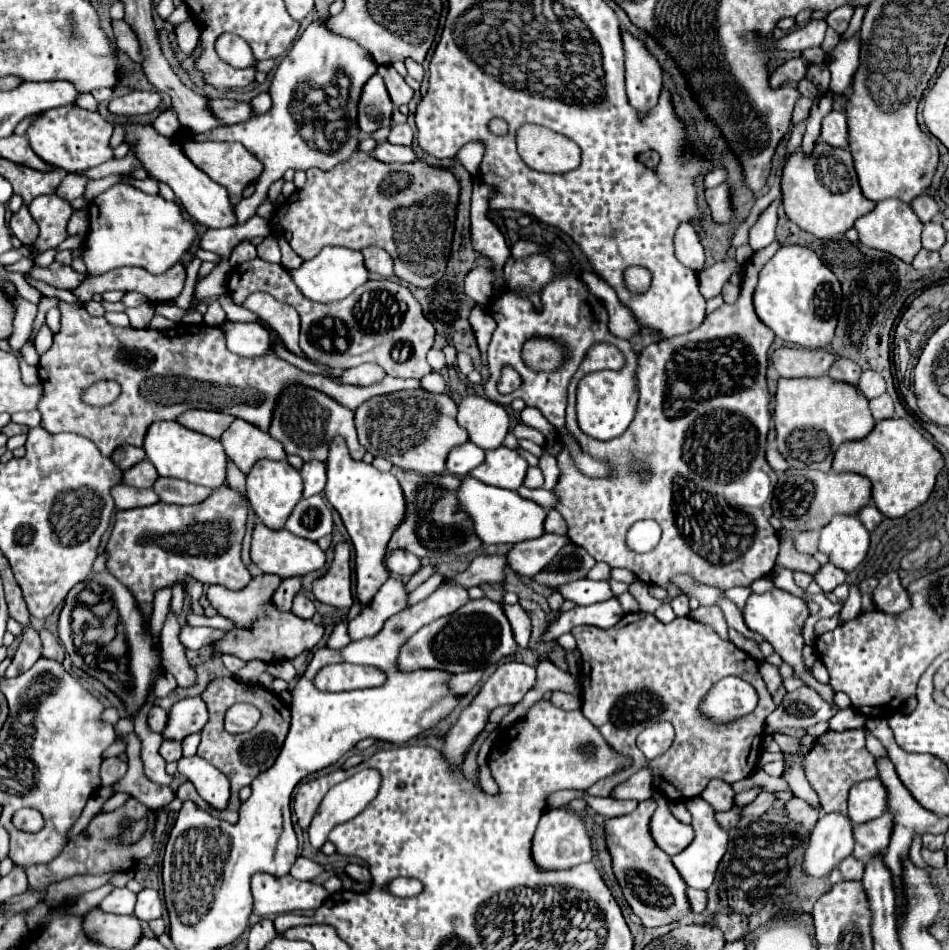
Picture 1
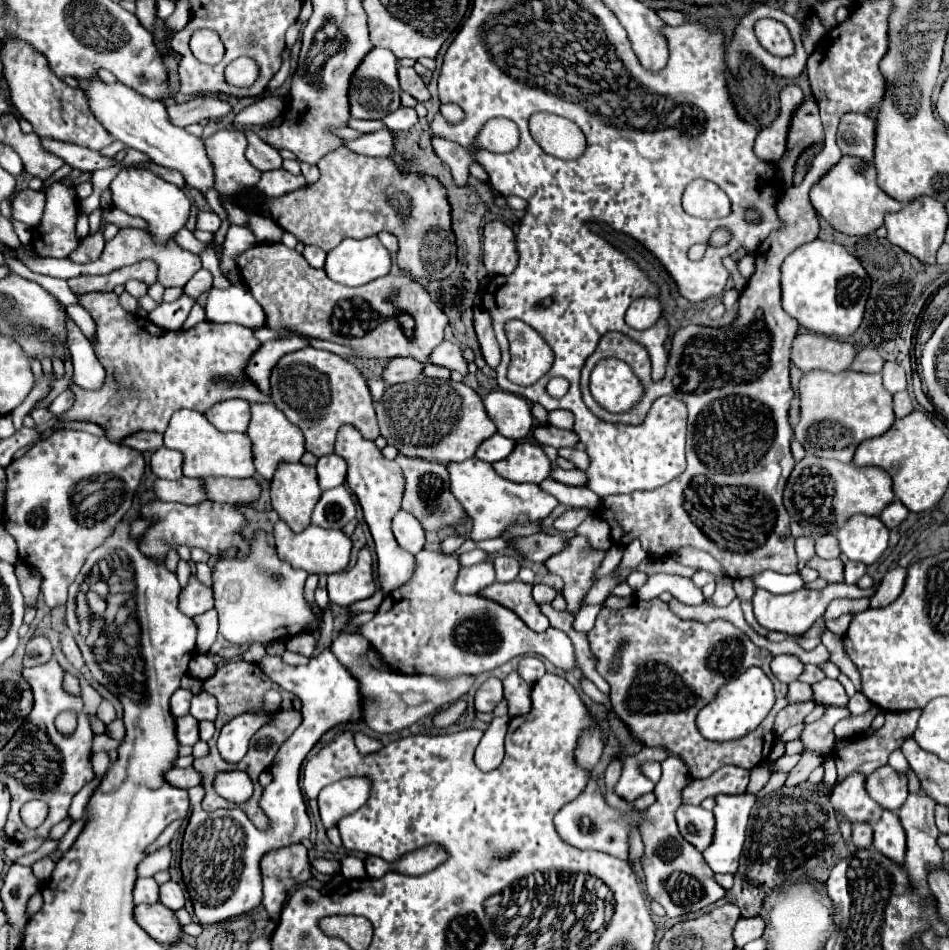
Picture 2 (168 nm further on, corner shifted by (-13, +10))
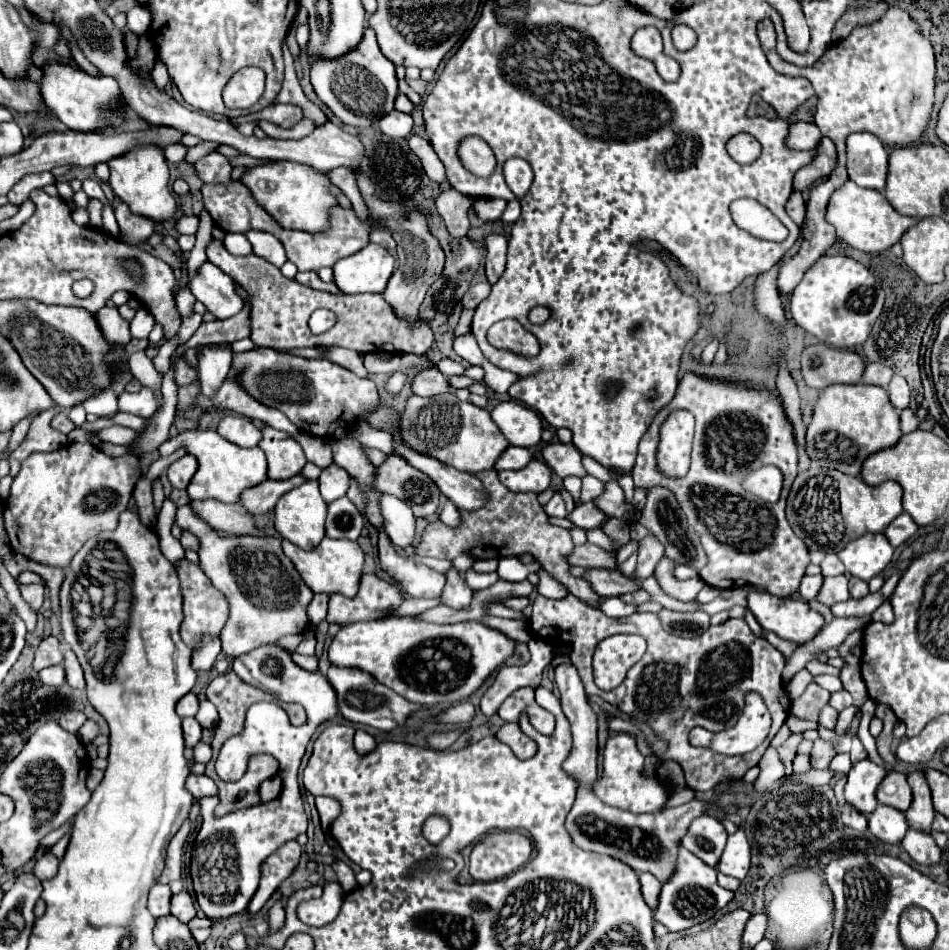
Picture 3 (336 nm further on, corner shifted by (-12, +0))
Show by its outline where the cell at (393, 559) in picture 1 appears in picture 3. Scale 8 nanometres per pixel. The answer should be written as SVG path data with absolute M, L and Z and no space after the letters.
M384 492L380 494L380 514L390 540L400 548L410 546L414 538L414 514L410 506Z

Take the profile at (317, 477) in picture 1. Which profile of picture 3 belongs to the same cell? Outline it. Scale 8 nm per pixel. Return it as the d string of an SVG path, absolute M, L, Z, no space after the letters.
M330 464L328 468L324 468L318 480L320 480L320 494L328 504L346 496L350 486L348 472L336 464Z

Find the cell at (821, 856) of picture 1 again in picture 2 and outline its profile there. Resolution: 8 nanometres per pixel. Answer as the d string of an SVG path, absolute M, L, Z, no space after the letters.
M851 774L843 782L839 782L831 794L831 804L837 816L843 816L849 824L853 822L879 822L883 810L865 792L865 776Z

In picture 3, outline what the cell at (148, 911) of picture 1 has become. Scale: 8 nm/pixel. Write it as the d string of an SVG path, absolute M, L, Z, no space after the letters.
M190 892L172 896L172 916L176 916L180 922L190 922L196 916L196 904Z

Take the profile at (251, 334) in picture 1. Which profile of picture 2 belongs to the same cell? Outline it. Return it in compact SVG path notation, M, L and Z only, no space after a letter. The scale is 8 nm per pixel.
M237 284L227 290L211 288L205 312L207 320L211 322L233 322L253 332L265 328L267 324L263 308L257 304L257 300L253 300L245 284Z

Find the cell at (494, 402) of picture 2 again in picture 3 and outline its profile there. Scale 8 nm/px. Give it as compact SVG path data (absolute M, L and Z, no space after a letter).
M500 402L492 410L492 420L512 446L536 446L542 440L542 418L536 410L520 402Z

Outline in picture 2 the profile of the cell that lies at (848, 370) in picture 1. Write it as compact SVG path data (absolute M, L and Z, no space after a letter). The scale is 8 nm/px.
M863 348L857 352L857 356L851 364L851 370L855 370L855 372L881 372L883 364L885 364L883 358L875 350Z

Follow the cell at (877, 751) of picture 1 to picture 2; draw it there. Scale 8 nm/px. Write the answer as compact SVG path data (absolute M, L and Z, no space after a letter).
M901 748L895 750L895 752L891 752L891 756L889 756L889 766L893 766L897 772L901 772L901 774L905 774L905 776L911 772L909 762L905 760L905 754L901 752Z

